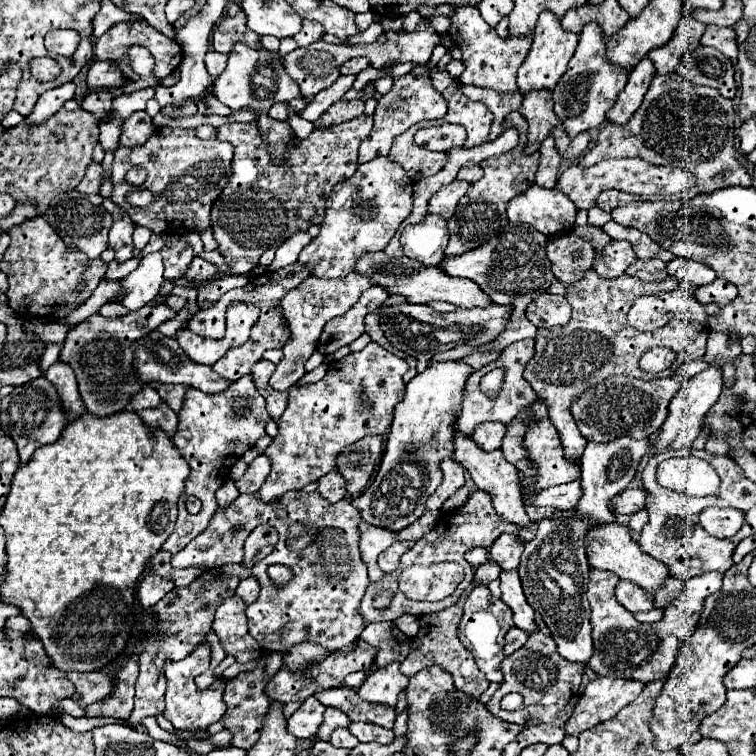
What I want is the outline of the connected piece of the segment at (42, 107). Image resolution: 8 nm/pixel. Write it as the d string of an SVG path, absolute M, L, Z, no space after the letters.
M66 83L62 87L50 89L36 101L36 107L32 109L30 115L24 117L24 121L26 123L40 123L40 121L50 119L72 97L74 97L74 83Z

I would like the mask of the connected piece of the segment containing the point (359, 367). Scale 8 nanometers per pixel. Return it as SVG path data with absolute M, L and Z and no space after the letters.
M370 341L362 351L332 361L318 383L292 385L288 389L288 407L278 423L278 435L264 451L272 463L272 471L260 487L258 499L270 503L286 491L318 481L336 467L334 457L338 449L366 435L384 435L392 423L396 403L404 397L402 375L406 371L408 363L402 357Z

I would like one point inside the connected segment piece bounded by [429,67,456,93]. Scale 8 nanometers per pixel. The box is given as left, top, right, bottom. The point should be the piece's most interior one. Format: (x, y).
(442, 80)

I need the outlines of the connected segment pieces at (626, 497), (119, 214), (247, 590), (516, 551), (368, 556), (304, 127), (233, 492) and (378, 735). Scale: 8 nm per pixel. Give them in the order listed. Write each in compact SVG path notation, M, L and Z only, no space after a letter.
M626 489L612 499L612 511L622 515L632 515L640 509L646 509L648 493L644 489Z
M108 197L104 199L104 209L112 215L114 223L112 223L112 229L110 229L110 235L108 235L108 247L114 249L116 253L116 261L122 263L122 261L128 261L132 255L134 255L134 245L132 245L132 231L134 231L134 223L130 221L128 213L118 207L116 203L112 203Z
M248 577L248 579L244 579L244 581L238 585L236 595L238 595L240 599L244 599L246 605L252 605L252 603L258 599L258 591L260 591L258 581L256 581L254 577Z
M504 533L504 535L500 535L492 543L492 547L490 547L490 559L494 563L498 563L504 571L508 571L508 569L516 569L518 567L522 551L524 551L524 545L520 541L516 541L514 535Z
M360 523L360 551L362 551L362 561L368 567L370 581L380 581L384 579L384 573L378 565L378 555L388 549L398 537L398 531L388 531L382 527L374 527L370 523Z
M285 103L288 111L288 119L294 134L299 139L305 139L315 129L313 122L306 121L295 114L288 103Z
M228 479L228 481L220 487L220 491L216 493L216 497L218 497L218 505L228 507L228 505L238 497L238 495L240 495L240 491L234 487L234 481Z
M350 723L348 731L358 737L358 741L368 743L368 741L376 741L376 743L392 743L394 741L394 731L378 727L378 725L368 725L368 723Z

